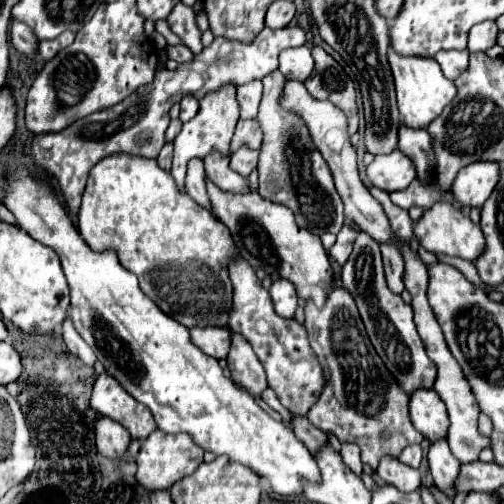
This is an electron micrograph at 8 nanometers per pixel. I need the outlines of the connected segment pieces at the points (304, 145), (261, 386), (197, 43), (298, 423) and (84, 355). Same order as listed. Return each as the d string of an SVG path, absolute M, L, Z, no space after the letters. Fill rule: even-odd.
M279 70L263 78L263 100L259 108L259 124L263 130L263 144L259 148L259 194L271 202L281 202L293 210L295 220L301 228L315 236L325 232L337 234L343 226L343 204L335 190L331 170L323 160L321 152L315 148L307 124L281 108L281 92L285 78Z
M231 332L231 350L227 364L233 372L233 380L241 382L249 392L261 394L267 388L265 370L259 358L255 356L251 344L247 344L247 340L243 340L243 336L239 336L237 332Z
M179 2L171 10L171 16L167 16L167 24L183 40L183 44L187 48L191 48L191 52L199 54L203 50L203 46L201 46L201 30L197 28L195 12L193 12L191 6L185 6L183 2Z
M293 416L291 426L293 426L293 432L307 444L307 448L309 448L309 452L311 452L313 456L317 456L319 450L321 450L323 446L327 446L327 442L329 442L327 434L325 434L323 430L315 428L313 424L309 424L307 418L297 418L297 416Z
M67 318L67 320L63 322L63 340L65 340L65 344L69 346L71 354L79 356L79 358L81 358L85 364L89 364L89 366L95 364L95 360L97 360L95 352L91 352L91 346L79 336L79 332L75 332L75 326L71 324L71 318Z

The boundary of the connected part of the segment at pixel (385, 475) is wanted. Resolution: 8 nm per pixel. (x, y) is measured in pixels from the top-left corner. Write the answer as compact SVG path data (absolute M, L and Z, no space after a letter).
M385 456L377 468L377 476L383 484L395 486L401 492L413 492L421 486L421 472L401 464L397 458Z

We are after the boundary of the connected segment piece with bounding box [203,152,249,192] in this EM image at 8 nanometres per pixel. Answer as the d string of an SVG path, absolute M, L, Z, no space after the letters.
M213 152L203 162L205 162L207 178L211 182L215 182L221 190L227 190L227 192L249 192L247 178L239 176L237 172L233 172L229 168L229 154L227 156L219 156L219 152Z

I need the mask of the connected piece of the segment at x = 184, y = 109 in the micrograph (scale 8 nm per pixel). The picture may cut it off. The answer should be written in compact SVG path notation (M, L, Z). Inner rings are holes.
M183 96L183 100L181 100L181 114L179 114L181 122L191 120L197 114L197 110L199 110L197 98L195 96Z

